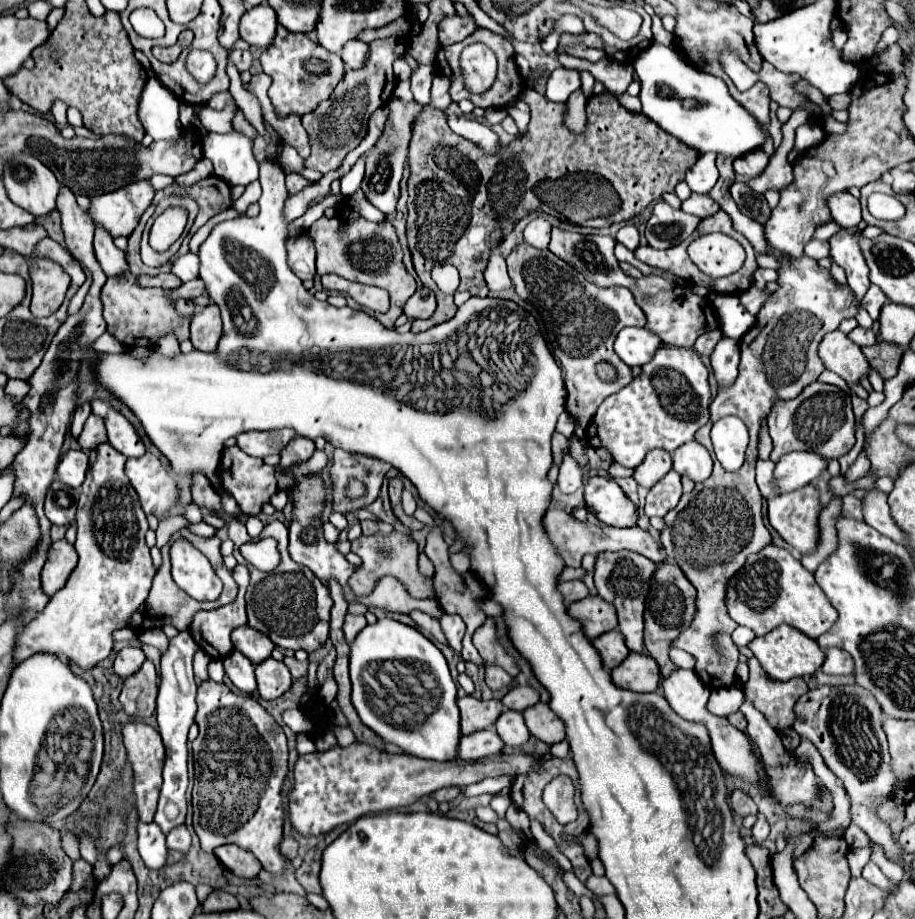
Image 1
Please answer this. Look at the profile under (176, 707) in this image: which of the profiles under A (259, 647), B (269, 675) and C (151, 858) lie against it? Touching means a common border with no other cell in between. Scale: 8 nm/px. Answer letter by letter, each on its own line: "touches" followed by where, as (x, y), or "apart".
A: apart
B: apart
C: touches (160, 827)

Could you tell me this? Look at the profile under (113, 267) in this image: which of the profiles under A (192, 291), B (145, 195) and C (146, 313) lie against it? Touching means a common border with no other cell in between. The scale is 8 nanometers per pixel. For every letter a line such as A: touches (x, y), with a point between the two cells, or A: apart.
A: apart
B: touches (106, 230)
C: touches (125, 271)

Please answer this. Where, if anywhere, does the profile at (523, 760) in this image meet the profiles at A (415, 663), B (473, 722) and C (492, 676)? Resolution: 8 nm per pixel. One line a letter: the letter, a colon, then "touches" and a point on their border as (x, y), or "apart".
A: touches (429, 759)
B: apart
C: apart

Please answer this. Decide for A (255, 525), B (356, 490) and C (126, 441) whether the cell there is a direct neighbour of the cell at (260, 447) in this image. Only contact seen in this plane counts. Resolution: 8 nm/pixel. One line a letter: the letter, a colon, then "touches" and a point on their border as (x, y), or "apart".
A: apart
B: apart
C: apart

